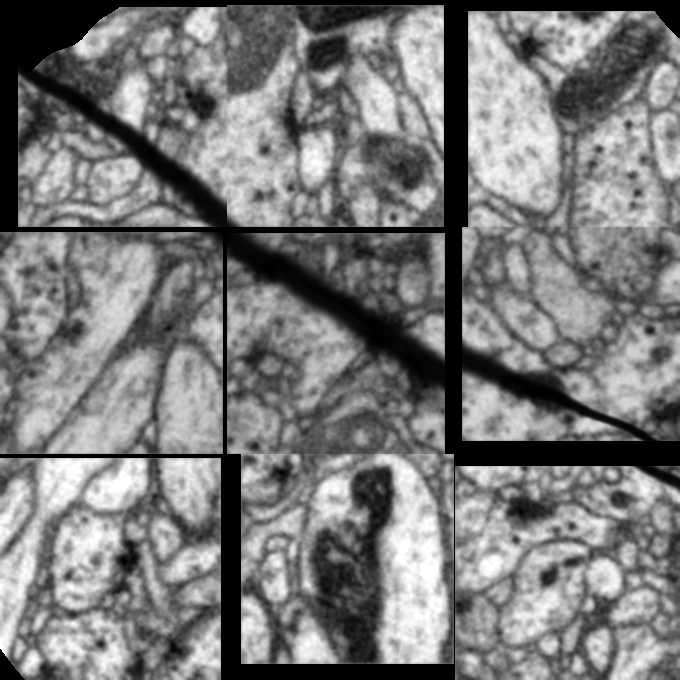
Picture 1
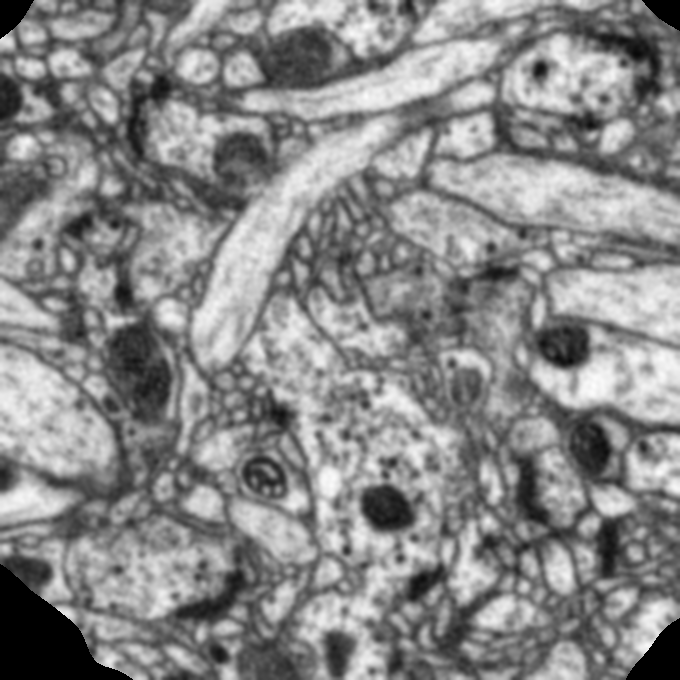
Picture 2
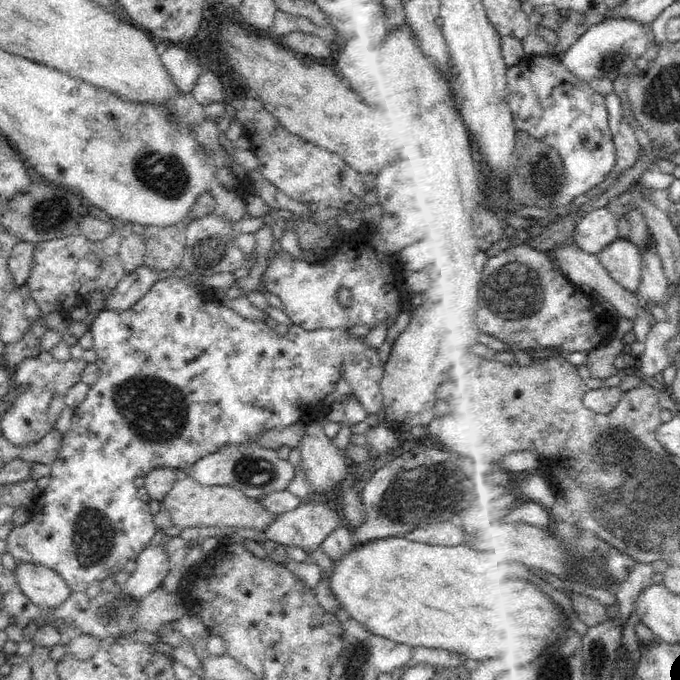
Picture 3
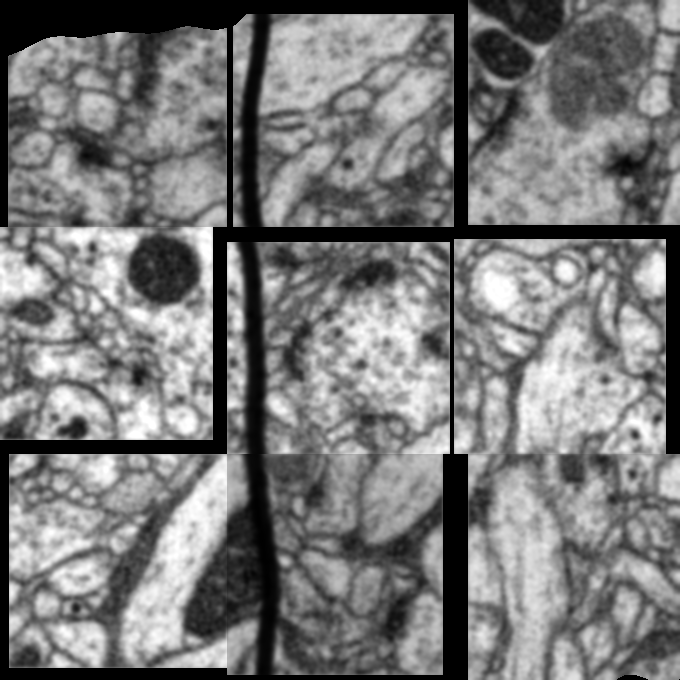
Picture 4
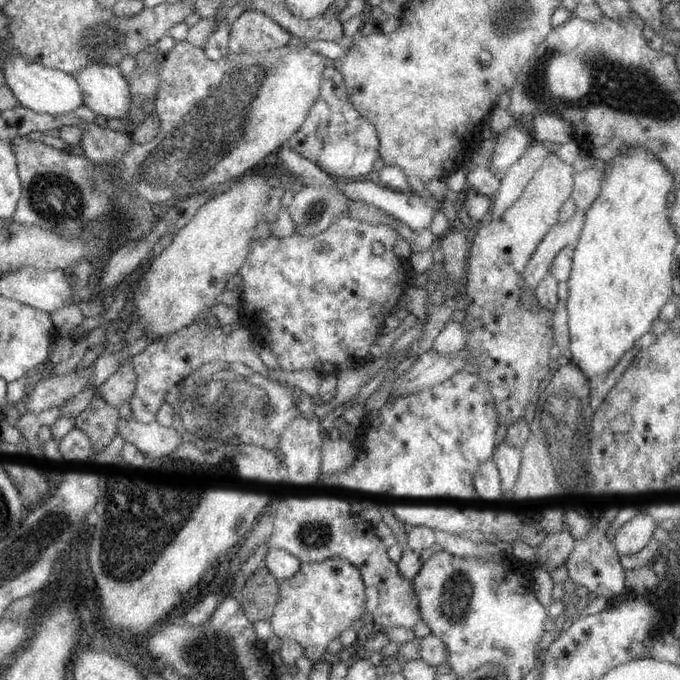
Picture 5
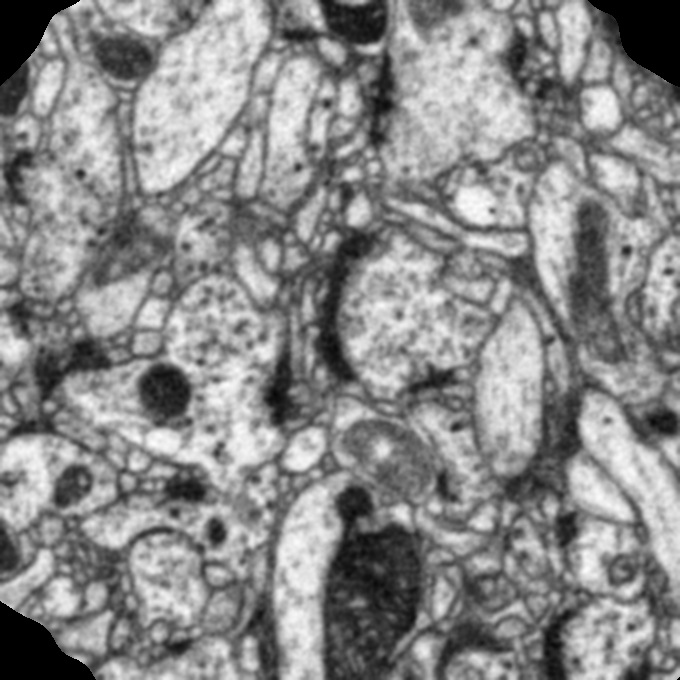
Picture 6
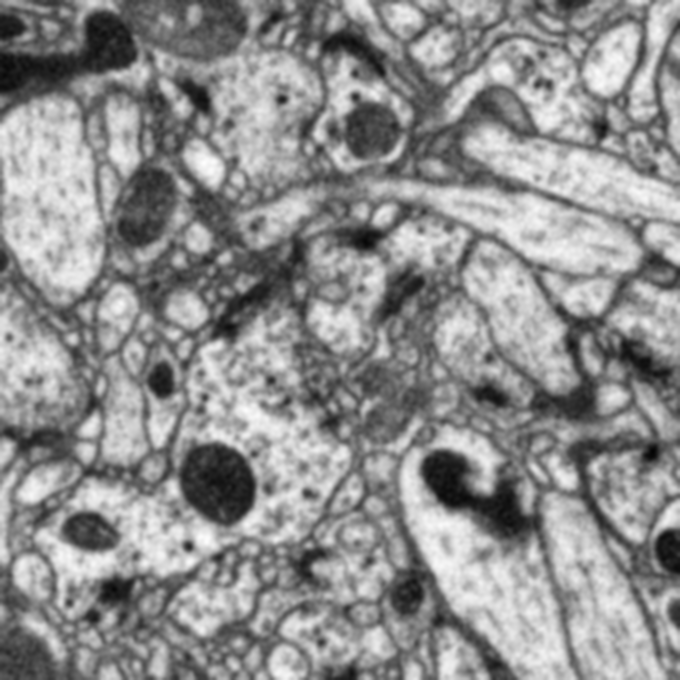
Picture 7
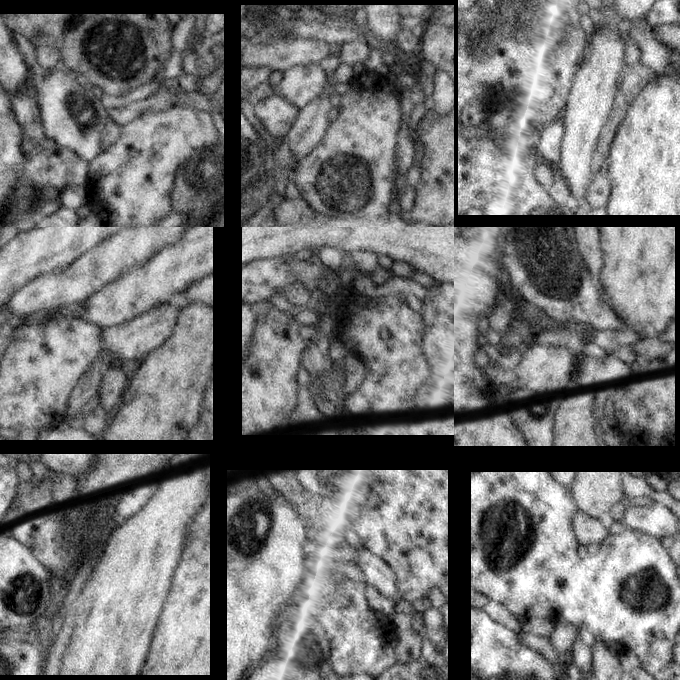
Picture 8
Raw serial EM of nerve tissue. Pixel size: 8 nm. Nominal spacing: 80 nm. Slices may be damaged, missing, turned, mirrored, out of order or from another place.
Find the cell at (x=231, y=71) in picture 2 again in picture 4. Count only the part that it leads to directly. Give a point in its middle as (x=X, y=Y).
(x=640, y=339)

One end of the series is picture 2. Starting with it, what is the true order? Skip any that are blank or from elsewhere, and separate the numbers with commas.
2, 8, 3, 7, 1, 4, 6, 5

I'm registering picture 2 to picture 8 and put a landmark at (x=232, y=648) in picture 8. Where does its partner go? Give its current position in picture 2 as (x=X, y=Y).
(x=658, y=403)

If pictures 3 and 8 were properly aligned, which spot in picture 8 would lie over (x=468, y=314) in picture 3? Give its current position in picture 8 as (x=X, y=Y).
(x=372, y=226)

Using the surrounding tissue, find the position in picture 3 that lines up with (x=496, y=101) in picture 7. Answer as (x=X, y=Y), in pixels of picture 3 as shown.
(x=550, y=169)

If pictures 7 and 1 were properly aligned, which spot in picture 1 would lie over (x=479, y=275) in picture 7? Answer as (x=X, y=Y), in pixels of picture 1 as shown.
(x=202, y=391)

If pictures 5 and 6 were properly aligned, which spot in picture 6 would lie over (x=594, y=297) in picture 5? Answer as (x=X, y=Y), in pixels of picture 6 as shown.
(x=187, y=143)

